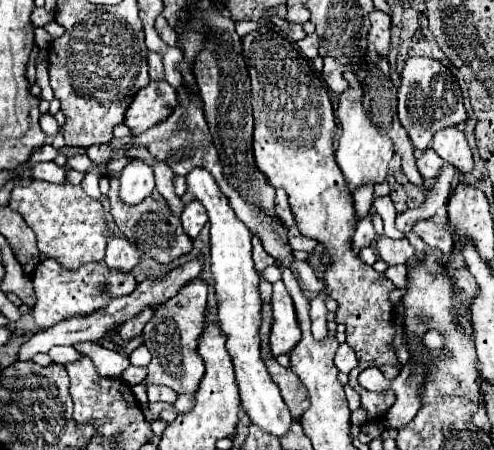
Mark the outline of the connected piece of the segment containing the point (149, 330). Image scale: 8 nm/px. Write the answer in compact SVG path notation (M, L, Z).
M192 280L188 282L188 286L184 286L176 298L170 298L168 304L162 304L160 308L154 310L152 320L146 324L144 328L144 344L152 354L152 362L148 364L148 378L154 384L166 384L170 386L178 398L174 402L176 412L190 412L190 408L194 406L194 394L196 388L200 386L200 380L204 378L204 360L198 356L198 338L204 332L204 312L206 312L206 294L208 294L208 286L202 280Z

